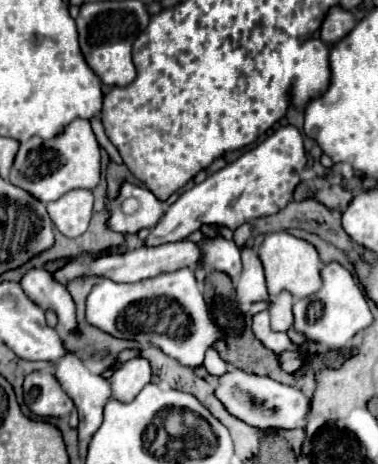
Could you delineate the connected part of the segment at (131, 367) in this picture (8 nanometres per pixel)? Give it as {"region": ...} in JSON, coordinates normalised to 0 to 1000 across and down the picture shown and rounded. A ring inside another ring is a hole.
{"region":[[[307,767],[280,772],[280,793],[296,797],[296,810],[286,815],[296,853],[317,866],[349,866],[360,849],[397,823],[402,797],[392,776],[354,772],[328,784],[312,784]]]}

